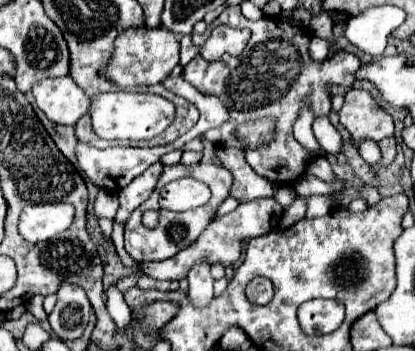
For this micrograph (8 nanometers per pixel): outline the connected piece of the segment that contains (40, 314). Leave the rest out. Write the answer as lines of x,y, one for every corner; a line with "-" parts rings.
32,297
32,299
28,301
28,305
26,305
26,309
28,309
38,321
46,321
46,319
48,319
48,315
46,315
44,309
42,309
42,299
44,299
44,297

